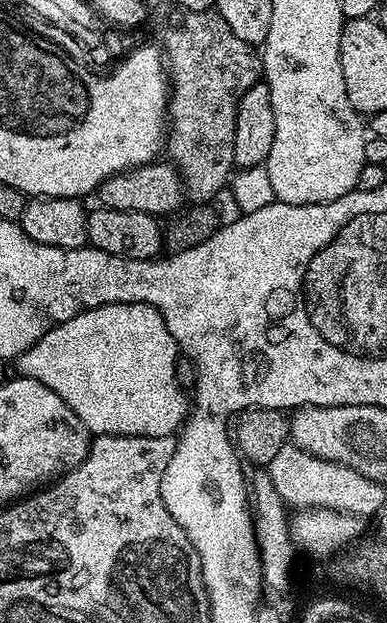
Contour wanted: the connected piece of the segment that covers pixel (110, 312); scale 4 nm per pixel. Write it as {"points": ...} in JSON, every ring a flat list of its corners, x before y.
{"points":[[114,303,82,311,77,317,57,324,37,345,19,356,17,366,22,378,36,379,53,389,53,393,85,421,92,436,165,437,174,436,182,428,189,410,188,392,178,383,175,372,175,362,180,356,179,346,156,307,148,303]]}

